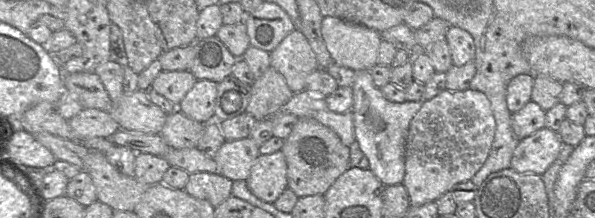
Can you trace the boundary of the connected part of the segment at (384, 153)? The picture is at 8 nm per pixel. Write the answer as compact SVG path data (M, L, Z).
M370 70L355 71L352 87L356 141L369 160L369 169L385 185L402 184L405 176L405 144L410 123L423 101L394 103L386 100L372 80Z

